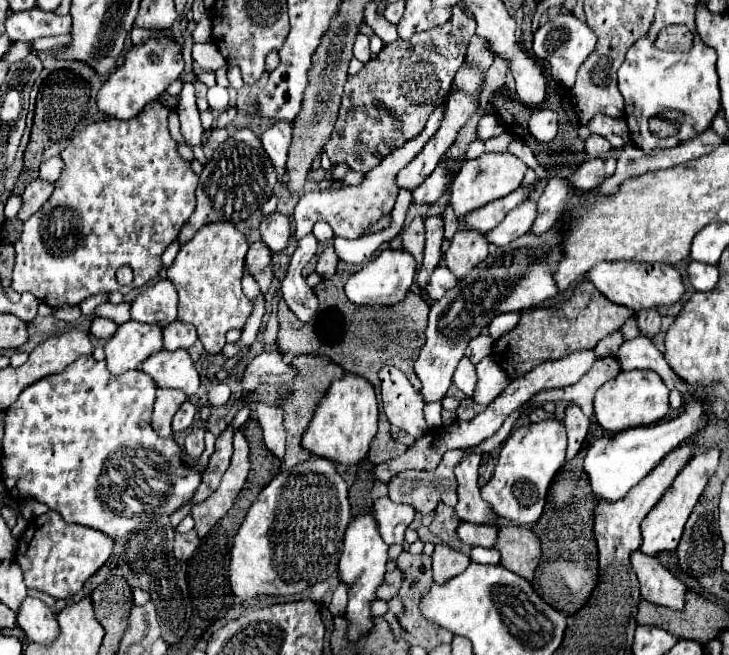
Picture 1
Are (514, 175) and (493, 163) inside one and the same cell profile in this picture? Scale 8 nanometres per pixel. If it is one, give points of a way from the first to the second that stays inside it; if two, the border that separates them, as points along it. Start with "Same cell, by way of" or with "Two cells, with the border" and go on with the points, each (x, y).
Same cell, by way of (504, 165)

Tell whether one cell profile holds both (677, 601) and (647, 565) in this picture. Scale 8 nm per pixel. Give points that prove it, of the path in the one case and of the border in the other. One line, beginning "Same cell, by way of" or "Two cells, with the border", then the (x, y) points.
Same cell, by way of (660, 596)

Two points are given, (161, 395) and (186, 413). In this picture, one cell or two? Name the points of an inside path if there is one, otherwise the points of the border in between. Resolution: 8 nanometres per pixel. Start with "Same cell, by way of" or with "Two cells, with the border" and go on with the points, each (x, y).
Two cells, with the border (173, 433), (171, 425), (174, 414), (176, 414), (176, 412), (179, 410), (179, 407), (182, 406), (182, 404), (188, 398)

